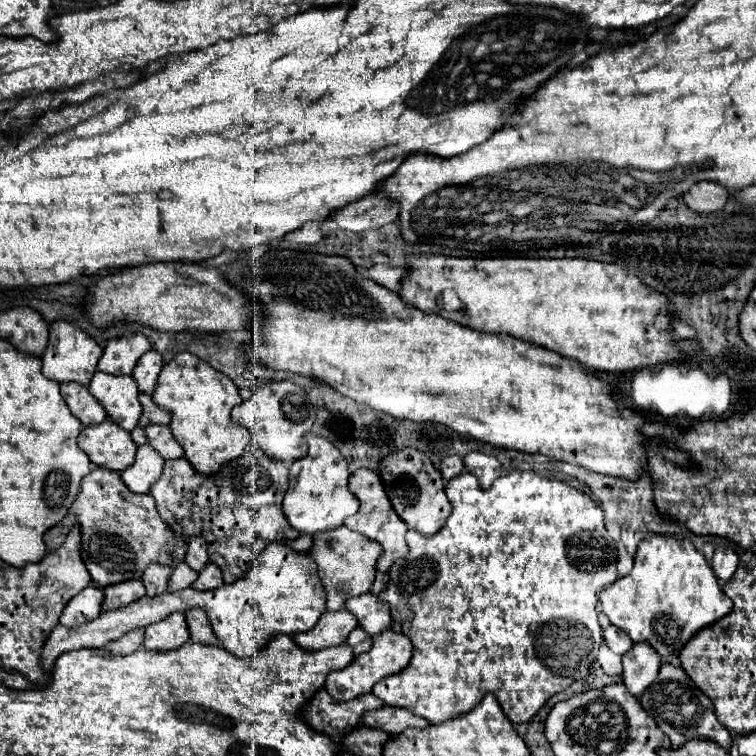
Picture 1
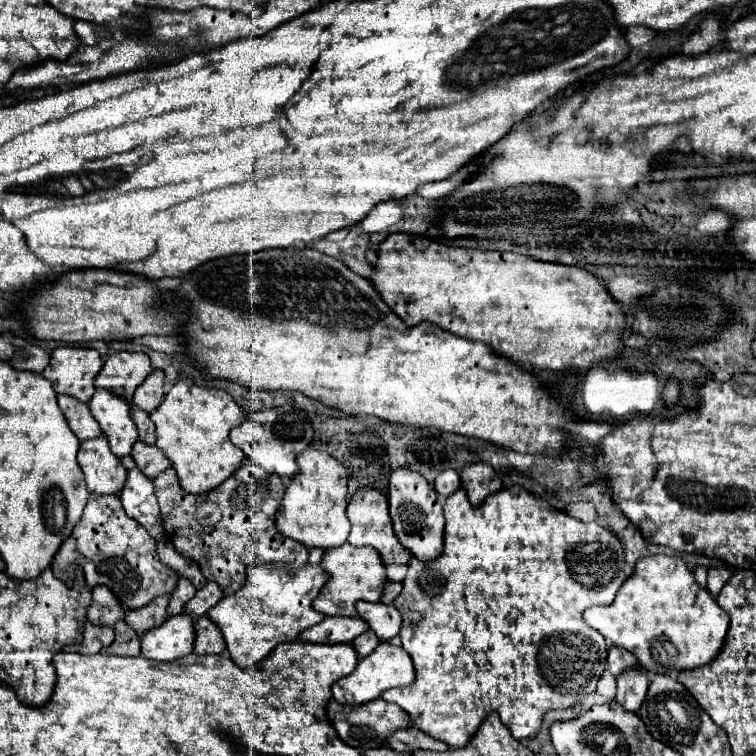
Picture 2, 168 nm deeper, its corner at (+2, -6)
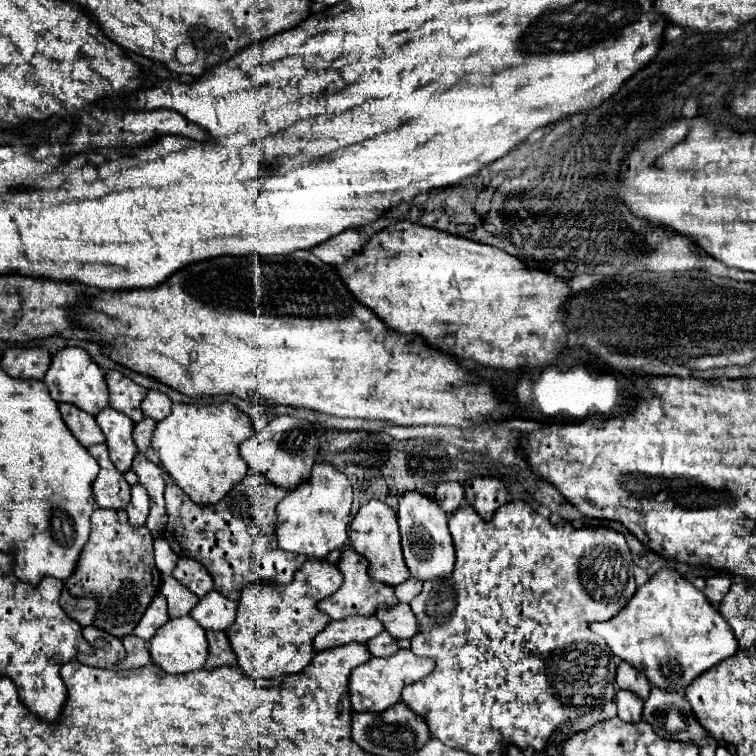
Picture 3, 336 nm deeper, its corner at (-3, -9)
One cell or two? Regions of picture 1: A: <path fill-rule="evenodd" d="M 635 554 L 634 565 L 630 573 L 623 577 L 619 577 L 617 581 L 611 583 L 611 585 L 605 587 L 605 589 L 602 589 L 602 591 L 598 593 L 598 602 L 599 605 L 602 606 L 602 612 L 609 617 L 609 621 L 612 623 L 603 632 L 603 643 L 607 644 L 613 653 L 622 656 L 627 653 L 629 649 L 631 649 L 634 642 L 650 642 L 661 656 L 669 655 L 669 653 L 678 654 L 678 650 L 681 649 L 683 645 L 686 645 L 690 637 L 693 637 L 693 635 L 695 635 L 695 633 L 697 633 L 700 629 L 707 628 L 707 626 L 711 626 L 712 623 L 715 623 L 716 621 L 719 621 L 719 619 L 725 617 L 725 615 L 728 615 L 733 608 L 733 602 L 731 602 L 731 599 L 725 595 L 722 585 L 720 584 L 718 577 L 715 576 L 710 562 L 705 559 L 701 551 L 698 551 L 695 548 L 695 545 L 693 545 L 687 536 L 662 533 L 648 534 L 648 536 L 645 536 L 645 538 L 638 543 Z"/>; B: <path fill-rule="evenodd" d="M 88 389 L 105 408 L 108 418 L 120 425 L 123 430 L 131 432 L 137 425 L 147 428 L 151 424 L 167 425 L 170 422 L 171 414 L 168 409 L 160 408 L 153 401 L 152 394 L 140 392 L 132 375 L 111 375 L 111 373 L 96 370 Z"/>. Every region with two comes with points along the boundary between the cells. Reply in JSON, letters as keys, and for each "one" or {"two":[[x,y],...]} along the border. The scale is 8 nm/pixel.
{"A":{"two":[[611,624],[621,629],[633,642]]},"B":{"two":[[140,392],[137,398],[141,406],[138,424]]}}

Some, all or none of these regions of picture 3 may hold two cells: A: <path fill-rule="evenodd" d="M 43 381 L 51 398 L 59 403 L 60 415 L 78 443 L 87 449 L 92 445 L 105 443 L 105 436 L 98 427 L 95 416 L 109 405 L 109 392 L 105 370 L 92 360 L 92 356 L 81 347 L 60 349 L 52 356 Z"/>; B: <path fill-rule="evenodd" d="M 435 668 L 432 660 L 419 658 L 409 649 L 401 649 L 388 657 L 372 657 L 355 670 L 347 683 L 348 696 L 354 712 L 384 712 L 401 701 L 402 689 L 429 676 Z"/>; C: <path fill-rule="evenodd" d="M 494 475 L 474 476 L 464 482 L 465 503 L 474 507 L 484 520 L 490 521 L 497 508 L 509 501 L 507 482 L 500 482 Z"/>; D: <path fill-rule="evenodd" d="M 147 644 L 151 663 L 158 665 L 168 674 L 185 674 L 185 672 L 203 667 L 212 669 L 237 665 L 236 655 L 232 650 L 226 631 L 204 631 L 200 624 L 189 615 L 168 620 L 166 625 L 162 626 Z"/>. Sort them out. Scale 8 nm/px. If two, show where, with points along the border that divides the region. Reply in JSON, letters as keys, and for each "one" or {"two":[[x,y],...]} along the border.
{"A":{"two":[[59,403],[71,403],[94,417]]},"B":"one","C":"one","D":{"two":[[205,631],[207,655],[203,663],[204,666]]}}

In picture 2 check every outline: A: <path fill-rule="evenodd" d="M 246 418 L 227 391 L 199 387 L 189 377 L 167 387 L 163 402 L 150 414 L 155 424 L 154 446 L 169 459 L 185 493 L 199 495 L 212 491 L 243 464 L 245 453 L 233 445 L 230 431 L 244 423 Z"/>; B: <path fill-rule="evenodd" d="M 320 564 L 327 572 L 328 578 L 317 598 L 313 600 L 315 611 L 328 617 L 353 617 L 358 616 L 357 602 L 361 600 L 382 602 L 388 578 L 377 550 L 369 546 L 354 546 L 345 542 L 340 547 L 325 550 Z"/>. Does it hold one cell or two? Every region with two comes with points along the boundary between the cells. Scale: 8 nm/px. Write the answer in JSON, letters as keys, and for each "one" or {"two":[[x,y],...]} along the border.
{"A":"one","B":"one"}

